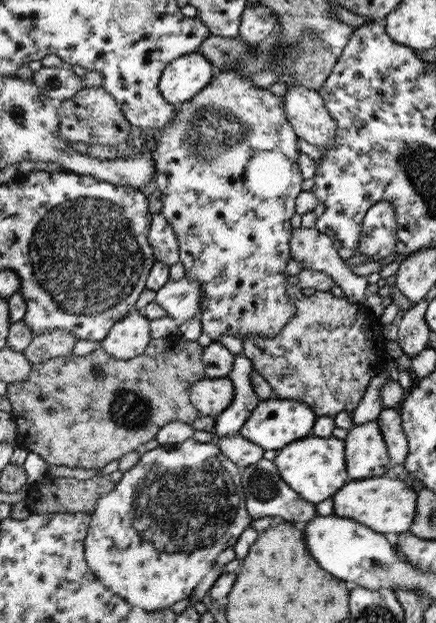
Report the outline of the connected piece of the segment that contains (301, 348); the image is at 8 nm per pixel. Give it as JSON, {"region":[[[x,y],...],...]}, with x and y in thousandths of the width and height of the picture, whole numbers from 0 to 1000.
{"region":[[[667,459],[665,475],[674,478],[674,491],[679,491],[679,501],[674,507],[665,512],[665,517],[656,518],[656,523],[647,525],[647,530],[631,539],[601,539],[601,538],[564,538],[557,544],[557,560],[560,570],[569,573],[569,576],[578,576],[578,589],[583,594],[592,596],[615,613],[617,618],[624,620],[633,636],[638,639],[654,639],[656,642],[681,642],[681,644],[700,644],[702,648],[709,648],[711,653],[720,657],[720,663],[725,668],[768,668],[778,661],[812,661],[826,642],[835,632],[839,632],[839,623],[844,623],[844,616],[849,616],[849,610],[869,599],[869,596],[881,594],[885,581],[885,575],[890,573],[885,567],[885,551],[888,544],[881,541],[876,535],[876,517],[872,510],[862,510],[858,504],[853,504],[849,494],[844,494],[837,488],[817,488],[807,486],[807,483],[798,482],[794,475],[789,477],[771,477],[757,467],[729,467],[720,469],[720,472],[711,475],[702,475],[693,472],[690,465],[681,459]]]}

